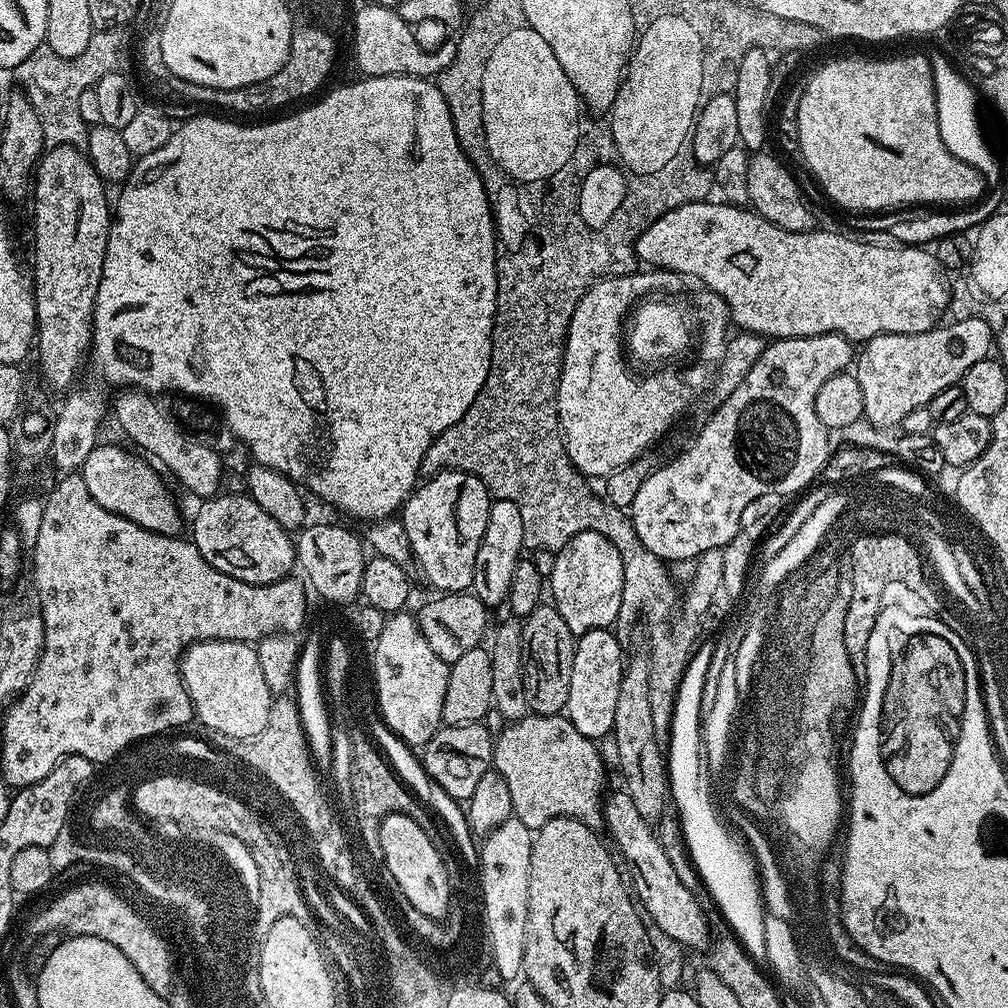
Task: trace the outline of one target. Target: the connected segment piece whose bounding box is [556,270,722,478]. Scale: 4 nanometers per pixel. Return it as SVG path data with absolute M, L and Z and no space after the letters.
M637 270L628 276L597 279L589 287L570 318L568 336L564 340L564 365L560 368L560 381L556 387L556 415L564 437L564 448L572 459L572 465L585 478L606 477L614 470L641 459L647 453L644 451L655 440L662 439L679 416L683 417L688 412L684 407L684 400L688 400L684 392L688 392L688 388L684 388L684 375L679 370L652 371L652 380L644 380L644 384L632 384L632 380L628 380L628 372L620 368L620 348L616 348L620 316L624 316L624 308L628 308L636 296L652 288L686 291L695 307L694 316L701 320L701 336L716 336L716 328L720 328L720 316L716 316L716 312L720 312L722 297L711 292L698 278L681 272L661 270L657 276L652 276L647 270Z

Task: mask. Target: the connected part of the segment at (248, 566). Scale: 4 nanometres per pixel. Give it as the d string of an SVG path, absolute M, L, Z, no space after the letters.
M217 494L215 496L207 497L201 504L204 505L197 510L196 517L194 517L193 520L190 520L190 528L192 524L190 539L192 543L195 544L196 549L202 554L202 558L206 558L206 562L210 562L210 566L214 566L222 574L230 574L230 578L238 578L247 584L273 584L274 582L285 579L285 577L291 573L288 571L290 571L291 568L294 568L294 565L296 564L296 546L293 537L290 535L290 532L280 526L270 514L266 514L266 511L262 510L262 507L258 506L257 502L252 500L249 495Z

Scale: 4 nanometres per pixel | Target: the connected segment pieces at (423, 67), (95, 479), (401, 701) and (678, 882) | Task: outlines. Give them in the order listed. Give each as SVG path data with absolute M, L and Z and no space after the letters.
M372 2L356 12L356 64L365 77L370 76L422 76L439 77L454 62L455 43L440 44L431 52L420 45L413 25L401 18L395 7L384 8Z
M100 442L90 450L90 454L86 454L86 462L78 470L78 474L86 482L90 498L94 498L98 506L154 534L180 536L180 527L183 524L185 527L186 520L180 517L180 508L176 505L171 490L164 485L163 478L147 464L149 461L143 455L132 452L127 452L126 449L118 448L114 444Z
M408 610L394 612L387 617L382 634L374 641L373 648L376 648L372 652L372 672L376 675L375 703L378 705L380 716L383 717L389 730L400 736L409 746L427 744L428 739L442 727L442 702L446 698L446 682L450 666L434 654L419 628L417 617Z
M617 790L604 801L604 820L607 832L612 834L611 843L616 843L621 854L628 859L628 868L632 871L630 884L638 903L654 918L659 930L674 938L683 949L703 949L710 940L708 920L691 890L684 885L685 877L674 866L670 866L670 858L666 858L666 850L662 850L659 835L653 825L652 828L648 825L651 824L649 817L638 814L628 792Z

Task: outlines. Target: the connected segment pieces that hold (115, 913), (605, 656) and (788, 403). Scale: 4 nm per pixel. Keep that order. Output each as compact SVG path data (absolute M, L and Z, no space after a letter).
M85 882L69 892L62 893L53 904L46 905L36 917L31 918L30 928L50 928L54 934L68 933L73 936L102 938L110 942L110 946L118 946L118 950L122 950L122 954L126 954L126 958L134 962L134 970L142 974L142 982L146 982L146 986L150 986L154 994L166 998L172 993L170 965L163 944L116 899L116 896L113 896L112 892L95 888L92 882Z
M607 628L590 630L579 637L574 654L574 670L570 673L570 694L566 715L568 721L591 740L607 737L614 726L614 705L618 703L618 686L622 682L626 652L620 649L615 631Z
M833 332L772 340L738 388L707 417L696 441L669 464L661 468L659 465L646 482L642 482L630 509L632 525L638 538L642 538L642 546L665 562L692 562L706 550L727 546L739 532L742 510L762 494L780 494L788 498L791 492L803 493L813 483L811 480L821 475L830 455L830 432L818 422L814 398L818 398L818 389L826 378L834 378L834 374L845 371L853 360L853 341Z

